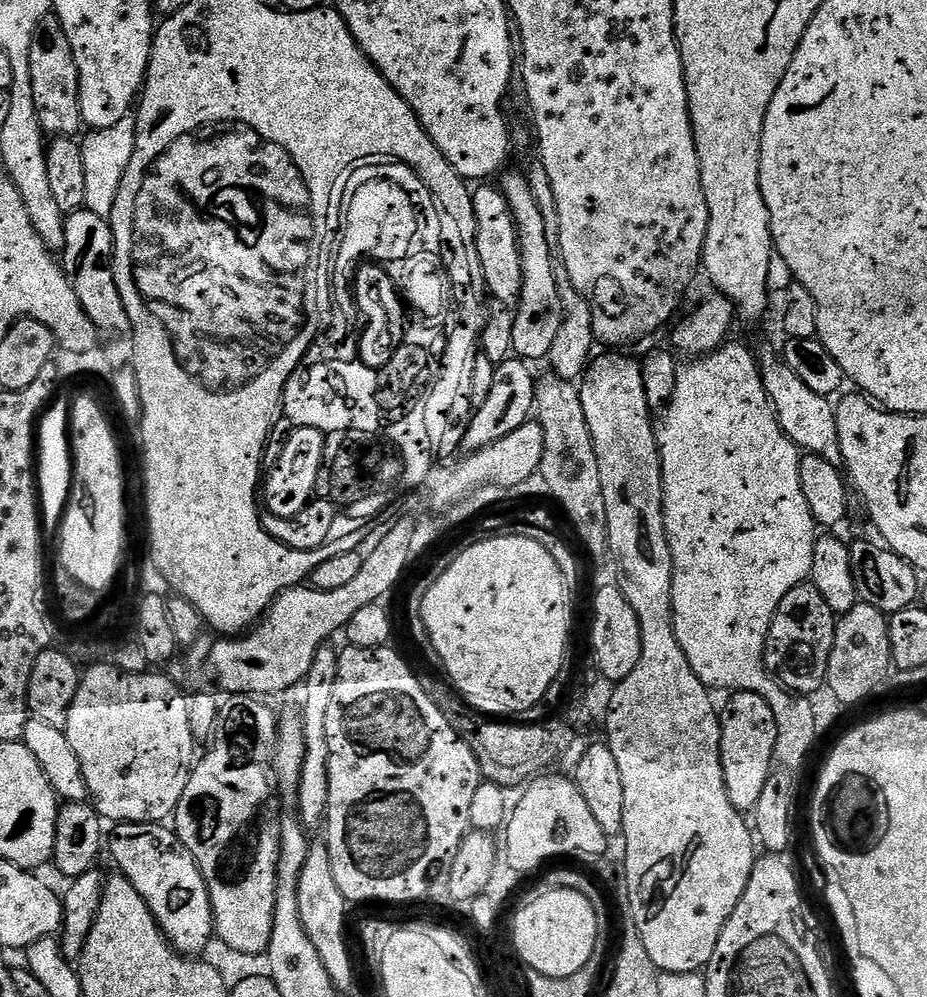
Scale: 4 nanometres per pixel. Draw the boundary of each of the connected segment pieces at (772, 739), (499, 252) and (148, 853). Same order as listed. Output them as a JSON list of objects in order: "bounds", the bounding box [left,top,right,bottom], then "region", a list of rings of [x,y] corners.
[{"bounds":[720,692,778,814],"region":[[[732,692],[728,705],[722,708],[720,717],[720,761],[726,782],[726,794],[741,814],[753,811],[766,780],[774,771],[772,759],[777,759],[776,739],[778,726],[774,722],[774,710],[766,706],[757,692]]]},{"bounds":[472,186,523,306],"region":[[[480,186],[473,191],[472,201],[474,202],[474,218],[478,218],[478,234],[476,235],[476,245],[478,246],[478,258],[482,258],[482,270],[485,271],[485,278],[487,280],[487,291],[490,293],[492,300],[497,300],[503,305],[516,306],[519,305],[520,295],[522,294],[522,278],[523,278],[523,268],[522,268],[522,258],[520,257],[520,238],[519,234],[516,232],[516,219],[512,216],[512,211],[510,206],[506,202],[503,191],[499,187],[496,188],[484,188],[488,186]]]},{"bounds":[106,823,214,957],"region":[[[163,823],[116,824],[106,840],[119,875],[125,876],[138,890],[154,914],[165,940],[182,956],[199,957],[214,937],[212,903],[196,859],[177,838],[175,831]]]}]

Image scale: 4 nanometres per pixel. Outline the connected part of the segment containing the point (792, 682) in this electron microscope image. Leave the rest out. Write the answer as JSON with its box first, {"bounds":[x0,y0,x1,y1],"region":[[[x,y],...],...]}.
{"bounds":[764,582,838,694],"region":[[[811,582],[794,586],[778,606],[774,622],[764,647],[764,664],[768,671],[796,694],[812,694],[825,687],[828,678],[830,650],[834,646],[834,634],[838,616],[826,606],[826,598],[818,594]]]}

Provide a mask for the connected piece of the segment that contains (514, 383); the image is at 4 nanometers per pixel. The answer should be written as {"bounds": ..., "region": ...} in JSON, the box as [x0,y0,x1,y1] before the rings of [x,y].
{"bounds":[463,358,537,454],"region":[[[509,358],[496,364],[494,370],[494,386],[490,386],[490,395],[480,408],[475,409],[466,430],[463,451],[471,454],[506,438],[506,434],[514,434],[522,425],[533,419],[536,407],[537,377],[527,363],[519,358]]]}

